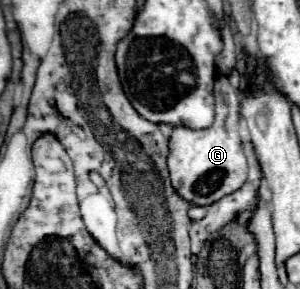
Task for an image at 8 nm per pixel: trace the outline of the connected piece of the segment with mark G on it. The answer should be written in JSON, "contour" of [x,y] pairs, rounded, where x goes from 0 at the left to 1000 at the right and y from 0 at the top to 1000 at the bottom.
{"contour":[[[750,260],[717,280],[717,419],[703,439],[650,453],[630,439],[583,439],[563,488],[563,599],[577,647],[603,682],[657,709],[703,709],[737,682],[790,661],[823,626],[823,543],[797,467],[797,315],[770,301]]]}

